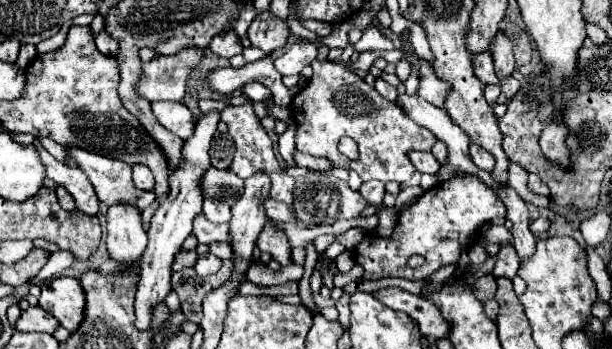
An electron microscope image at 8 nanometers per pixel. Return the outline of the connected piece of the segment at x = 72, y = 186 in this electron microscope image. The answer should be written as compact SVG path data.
M35 139L35 145L37 145L37 149L41 149L41 161L45 161L47 177L51 177L57 185L65 187L73 195L79 211L83 211L87 215L97 215L97 195L95 195L91 181L87 179L87 175L77 165L69 167L65 163L59 163L55 157L51 157L45 151L45 147L39 143L39 139Z

